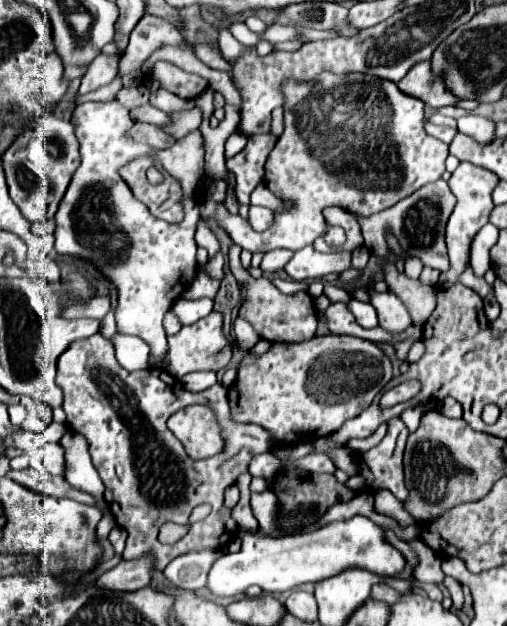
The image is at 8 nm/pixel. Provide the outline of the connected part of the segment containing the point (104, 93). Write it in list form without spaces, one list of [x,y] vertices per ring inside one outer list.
[[[115,78],[115,80],[113,80],[111,84],[107,84],[107,86],[101,86],[101,88],[93,90],[93,92],[85,94],[85,96],[77,96],[77,104],[89,102],[89,100],[93,100],[93,102],[109,102],[109,100],[115,98],[115,92],[119,92],[119,88],[123,88],[123,84],[121,84],[119,78]]]

